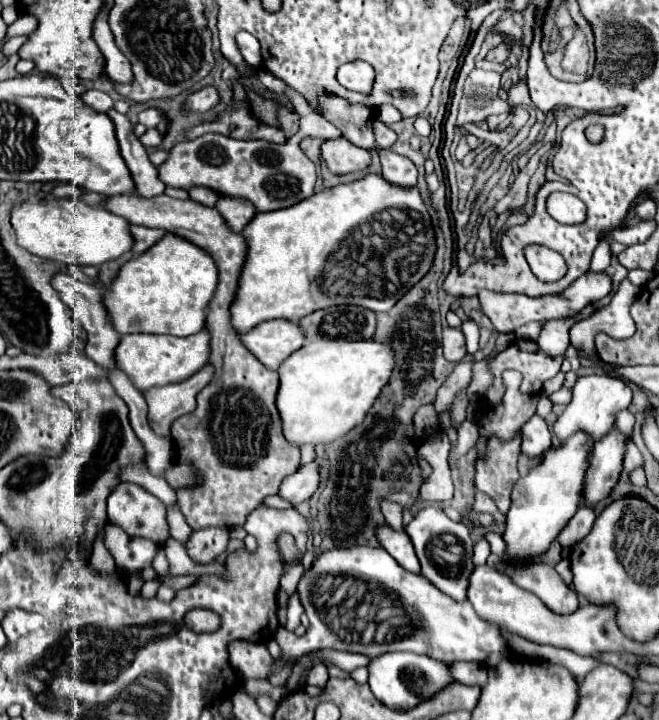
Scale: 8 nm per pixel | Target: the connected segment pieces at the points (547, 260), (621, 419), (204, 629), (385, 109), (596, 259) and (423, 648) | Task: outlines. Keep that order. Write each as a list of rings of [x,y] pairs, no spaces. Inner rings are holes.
[[[529,245],[525,249],[525,257],[529,261],[531,271],[541,281],[557,281],[561,275],[565,275],[565,261],[557,251],[551,251],[541,245]]]
[[[627,409],[617,415],[617,425],[615,425],[615,427],[617,427],[623,435],[627,435],[627,437],[633,435],[633,425],[635,425],[635,415],[629,413]]]
[[[191,609],[185,615],[185,625],[197,633],[209,633],[221,625],[221,617],[209,609]]]
[[[381,105],[379,111],[377,111],[377,119],[383,121],[385,125],[393,125],[393,123],[401,121],[401,113],[391,105]]]
[[[601,239],[599,245],[597,245],[597,249],[595,249],[595,253],[593,253],[589,273],[605,271],[605,269],[609,267],[609,261],[611,261],[611,249],[609,249],[609,243],[605,243],[605,241]]]
[[[353,547],[353,549],[329,549],[325,553],[319,555],[319,559],[313,561],[313,567],[301,577],[299,585],[297,585],[297,591],[299,591],[299,597],[301,597],[301,603],[303,607],[315,607],[315,609],[305,609],[305,613],[309,615],[309,629],[305,631],[305,635],[296,636],[293,632],[287,631],[284,626],[279,626],[274,636],[276,640],[280,640],[281,657],[273,659],[273,665],[269,667],[269,675],[283,669],[287,665],[289,659],[297,659],[309,651],[315,651],[315,649],[341,649],[341,651],[351,651],[351,653],[361,653],[361,655],[367,655],[369,659],[375,659],[383,653],[389,653],[389,651],[413,651],[413,653],[419,653],[419,655],[429,655],[437,661],[445,661],[445,663],[455,663],[455,661],[477,661],[477,663],[485,663],[487,667],[495,667],[501,663],[501,657],[509,657],[511,661],[517,661],[517,657],[513,655],[511,651],[511,645],[505,641],[505,637],[501,635],[501,631],[495,627],[495,625],[489,625],[487,621],[481,621],[475,613],[473,613],[473,607],[467,603],[467,601],[453,601],[451,597],[447,597],[445,593],[441,593],[437,587],[433,587],[433,583],[429,583],[429,579],[425,579],[423,575],[417,575],[417,573],[411,573],[407,569],[403,569],[393,557],[389,557],[389,553],[383,549],[383,547]]]

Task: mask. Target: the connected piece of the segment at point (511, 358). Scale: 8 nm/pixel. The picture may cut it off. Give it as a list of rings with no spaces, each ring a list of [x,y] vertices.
[[[515,339],[503,353],[497,355],[497,359],[491,363],[491,371],[495,375],[493,385],[485,393],[485,401],[489,407],[497,405],[505,393],[503,385],[503,371],[515,369],[523,375],[521,391],[527,393],[539,393],[545,379],[551,379],[559,373],[563,357],[549,357],[537,349],[535,343],[525,339]]]

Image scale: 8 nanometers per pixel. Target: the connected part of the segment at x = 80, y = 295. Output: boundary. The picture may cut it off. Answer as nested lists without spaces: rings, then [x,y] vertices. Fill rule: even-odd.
[[[55,273],[51,277],[51,287],[67,303],[67,307],[71,307],[71,311],[75,313],[77,323],[87,331],[87,335],[89,335],[89,341],[87,341],[87,347],[85,347],[87,357],[93,359],[93,361],[97,361],[99,365],[109,365],[109,357],[113,357],[113,349],[117,347],[119,333],[115,333],[111,329],[111,323],[107,319],[107,311],[105,311],[105,307],[101,303],[103,293],[97,287],[89,285],[89,283],[81,283],[79,279],[71,277],[69,273]]]

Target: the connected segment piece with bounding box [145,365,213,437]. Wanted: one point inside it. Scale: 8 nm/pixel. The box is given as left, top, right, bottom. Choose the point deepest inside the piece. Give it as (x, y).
(167, 403)

